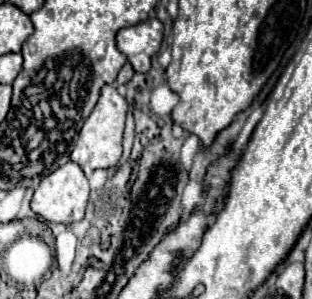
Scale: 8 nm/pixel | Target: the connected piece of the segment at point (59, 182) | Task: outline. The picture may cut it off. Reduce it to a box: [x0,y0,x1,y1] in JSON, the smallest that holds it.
[32,162,90,222]

